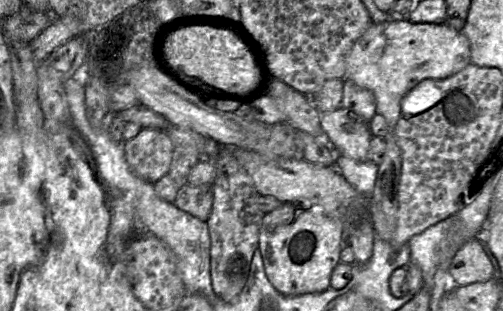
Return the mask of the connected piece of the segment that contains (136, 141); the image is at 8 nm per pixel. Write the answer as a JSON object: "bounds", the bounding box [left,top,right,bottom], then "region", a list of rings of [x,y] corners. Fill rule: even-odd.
{"bounds":[124,127,174,183],"region":[[[146,127],[124,142],[124,152],[131,172],[154,183],[168,173],[174,147],[165,130]]]}

